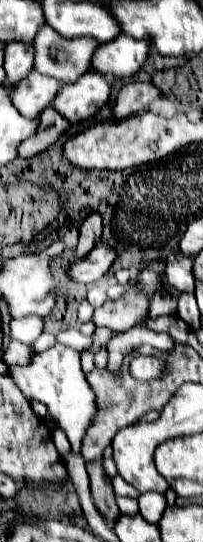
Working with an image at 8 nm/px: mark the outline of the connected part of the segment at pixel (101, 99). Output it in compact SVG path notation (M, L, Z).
M88 71L78 83L60 87L58 99L54 99L54 109L70 123L80 123L106 107L110 103L110 93L112 85L108 79L98 71Z

